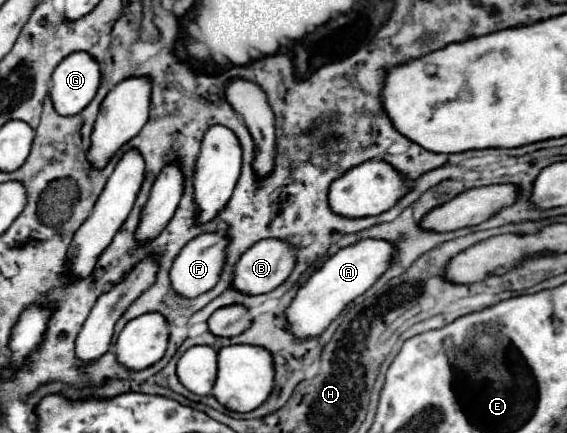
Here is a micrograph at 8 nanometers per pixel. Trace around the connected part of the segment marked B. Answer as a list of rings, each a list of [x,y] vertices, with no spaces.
[[[267,238],[249,248],[237,262],[233,286],[245,294],[263,294],[281,286],[297,264],[295,246]]]

